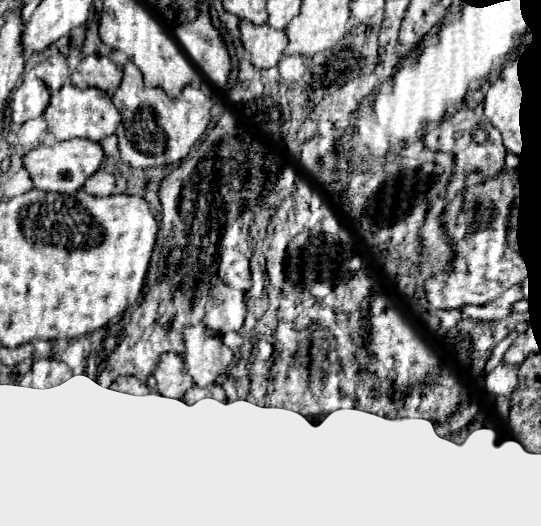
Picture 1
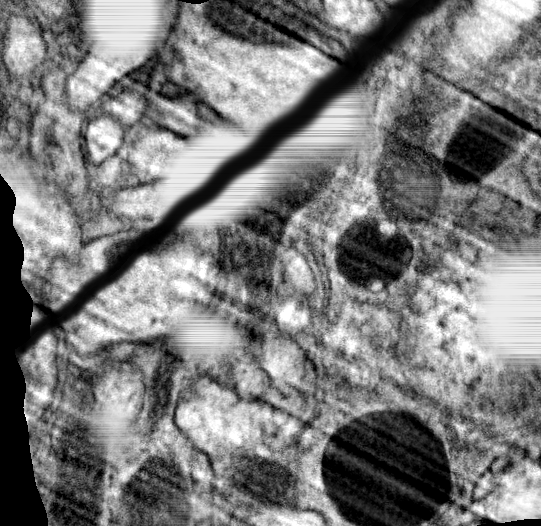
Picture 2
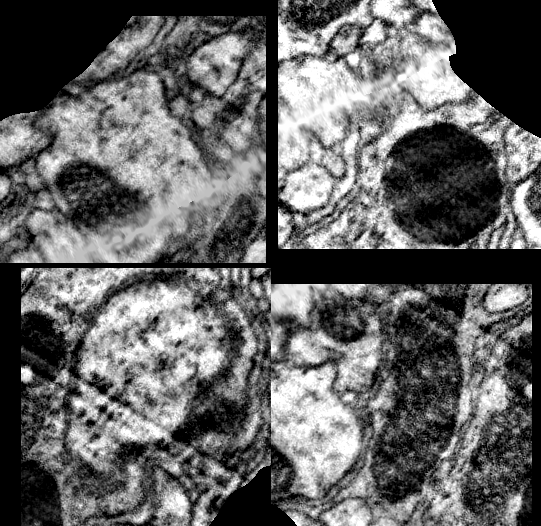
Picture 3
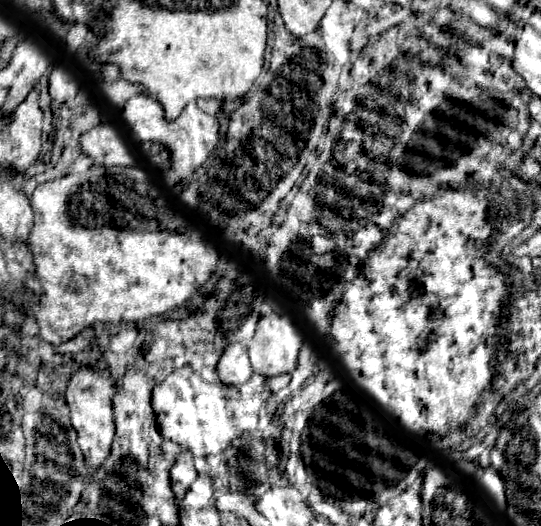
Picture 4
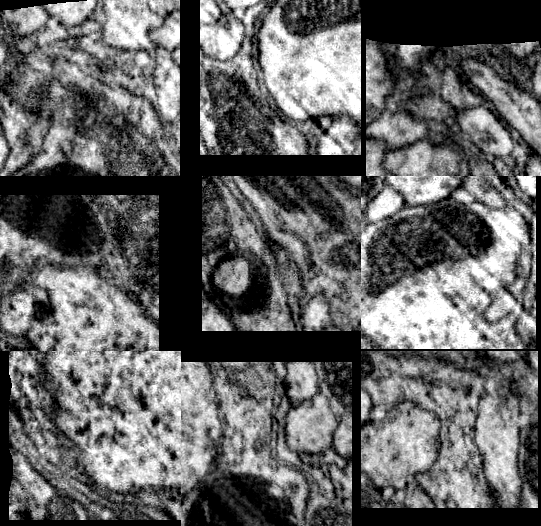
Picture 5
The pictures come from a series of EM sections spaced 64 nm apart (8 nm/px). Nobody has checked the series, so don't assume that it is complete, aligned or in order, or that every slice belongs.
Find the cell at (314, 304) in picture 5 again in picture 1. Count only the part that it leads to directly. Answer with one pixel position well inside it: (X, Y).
(234, 270)

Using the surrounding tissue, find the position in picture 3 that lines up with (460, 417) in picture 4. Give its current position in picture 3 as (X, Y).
(241, 340)

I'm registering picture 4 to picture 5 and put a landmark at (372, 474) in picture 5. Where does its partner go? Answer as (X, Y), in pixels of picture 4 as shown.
(228, 443)

